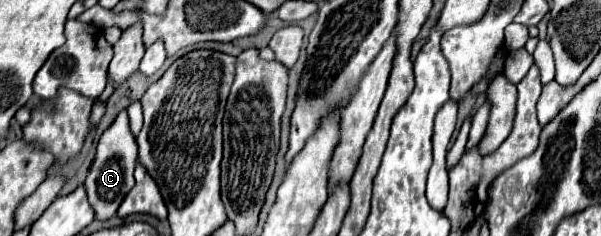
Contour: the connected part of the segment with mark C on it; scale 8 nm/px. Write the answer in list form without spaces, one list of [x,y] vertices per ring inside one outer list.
[[[123,110],[115,118],[115,122],[103,132],[103,136],[97,144],[95,160],[89,168],[87,178],[85,178],[85,190],[89,194],[89,204],[93,206],[93,212],[95,212],[97,220],[109,220],[111,216],[117,214],[117,208],[123,202],[125,194],[133,188],[135,162],[137,162],[137,144],[135,144],[131,132],[129,132],[127,112]]]

